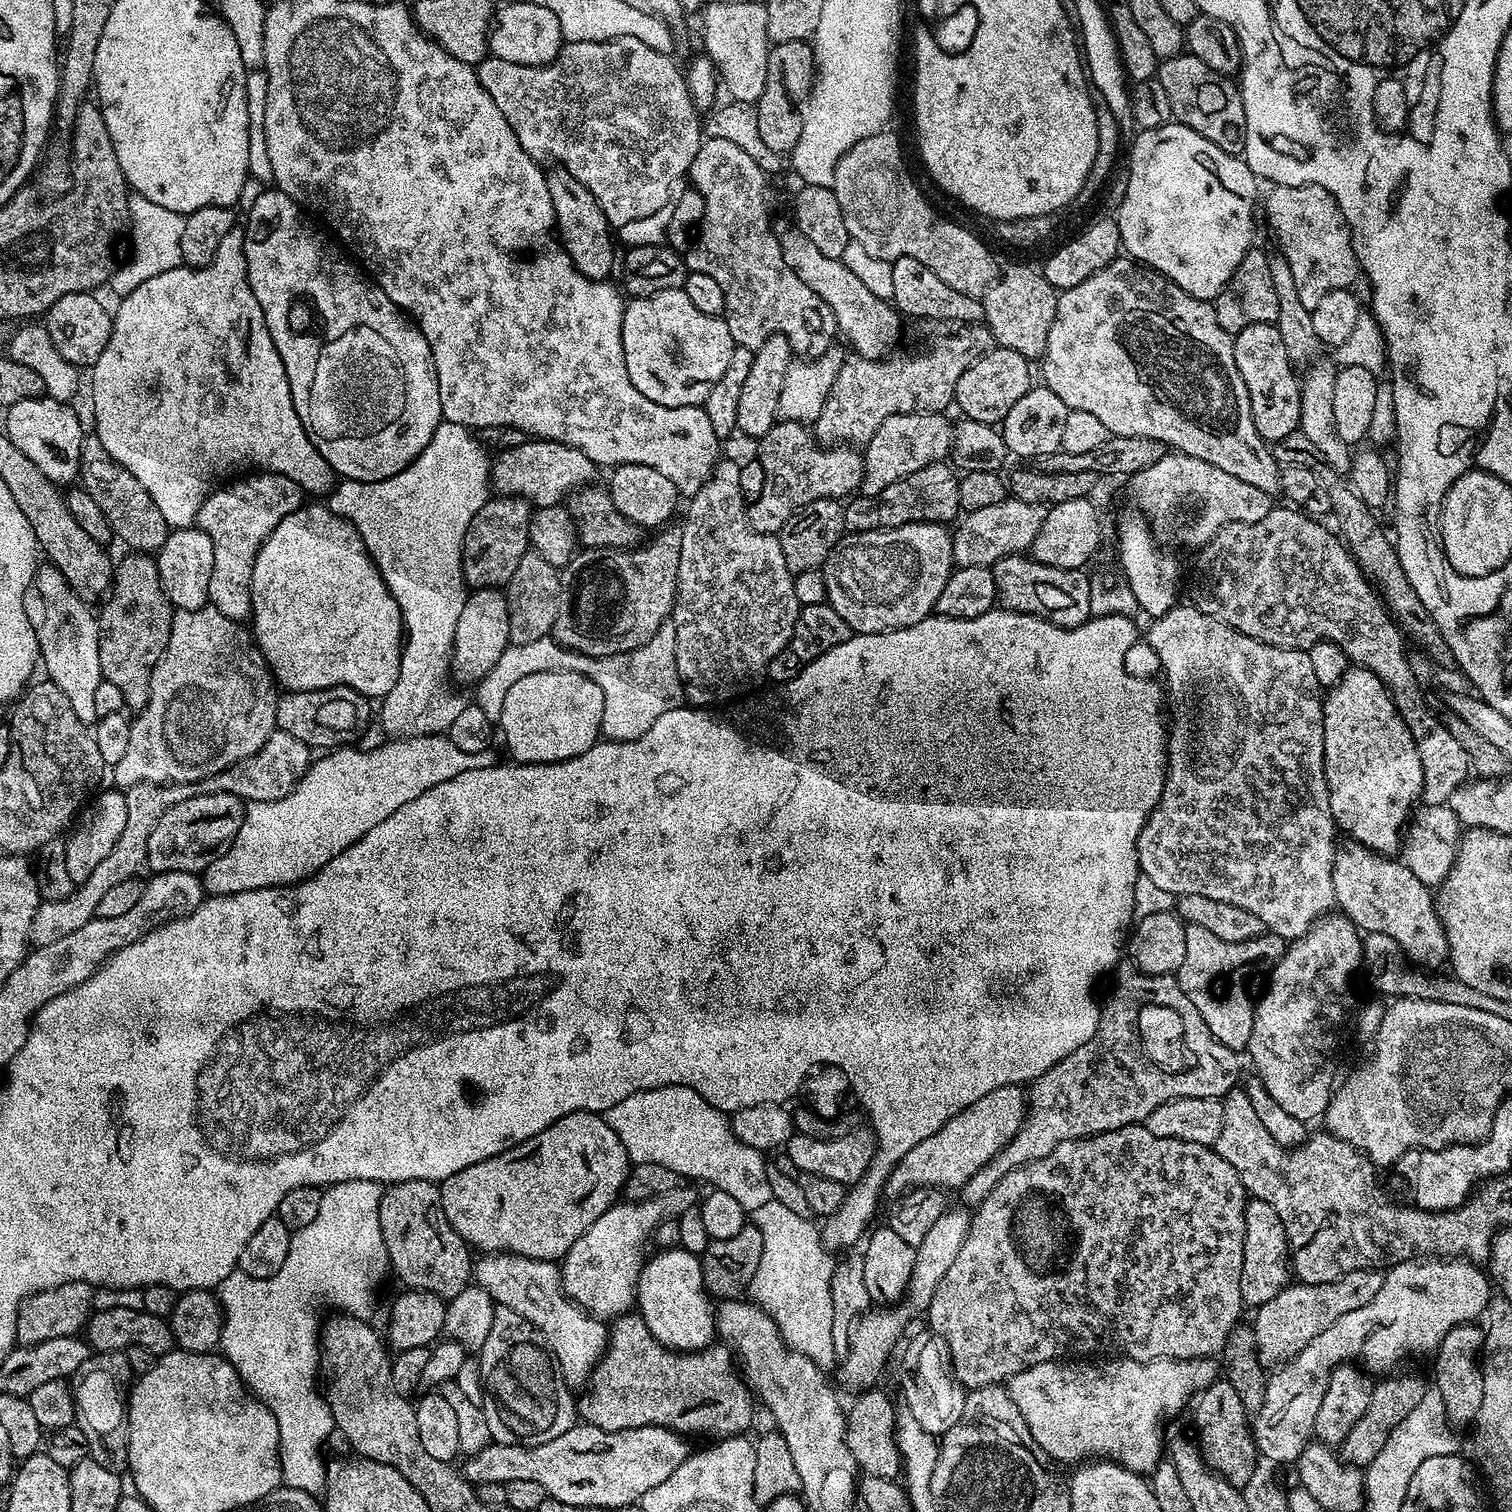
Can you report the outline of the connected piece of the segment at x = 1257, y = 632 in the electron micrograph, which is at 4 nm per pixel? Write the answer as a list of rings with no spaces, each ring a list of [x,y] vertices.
[[[1273,506],[1266,514],[1266,518],[1262,518],[1258,522],[1227,524],[1226,526],[1222,526],[1222,530],[1218,530],[1218,534],[1214,534],[1214,538],[1210,538],[1210,542],[1195,553],[1196,565],[1192,568],[1191,603],[1198,610],[1202,610],[1202,614],[1214,618],[1219,624],[1225,624],[1227,628],[1232,628],[1236,632],[1254,638],[1263,644],[1278,646],[1279,648],[1307,650],[1313,648],[1318,642],[1329,640],[1337,644],[1347,654],[1349,661],[1353,665],[1370,669],[1386,686],[1386,690],[1390,694],[1390,698],[1394,702],[1398,714],[1402,714],[1402,722],[1406,722],[1406,730],[1410,730],[1410,738],[1414,738],[1414,746],[1418,746],[1418,759],[1422,764],[1421,801],[1430,806],[1447,804],[1450,794],[1454,794],[1454,790],[1458,790],[1458,786],[1462,786],[1465,780],[1469,779],[1470,765],[1468,763],[1468,755],[1466,754],[1466,750],[1462,750],[1462,746],[1454,739],[1454,734],[1450,734],[1450,730],[1446,730],[1446,726],[1442,726],[1442,722],[1438,722],[1438,718],[1434,718],[1434,714],[1430,714],[1425,693],[1420,693],[1420,684],[1416,681],[1416,672],[1412,669],[1412,664],[1408,661],[1407,654],[1404,653],[1404,644],[1406,645],[1405,637],[1402,635],[1400,628],[1397,627],[1397,623],[1393,620],[1392,616],[1386,611],[1384,601],[1374,591],[1373,585],[1366,579],[1360,567],[1356,565],[1355,558],[1348,553],[1348,549],[1345,548],[1344,541],[1340,539],[1339,535],[1331,527],[1328,527],[1329,529],[1323,528],[1320,525],[1323,523],[1319,519],[1309,516],[1307,512],[1297,510],[1292,506],[1284,507],[1288,508]]]

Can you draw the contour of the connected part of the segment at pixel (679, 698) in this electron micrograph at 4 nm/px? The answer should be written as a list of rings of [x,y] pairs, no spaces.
[[[670,622],[663,624],[646,646],[613,656],[587,656],[575,652],[552,639],[551,635],[525,644],[509,643],[508,648],[502,650],[502,658],[498,658],[498,662],[494,662],[492,669],[475,685],[474,703],[486,718],[498,722],[502,718],[502,702],[506,702],[506,694],[514,687],[516,678],[543,672],[577,672],[598,682],[604,703],[600,731],[608,740],[642,738],[642,734],[646,734],[666,710],[674,710],[685,703],[684,687],[676,665],[674,626]]]

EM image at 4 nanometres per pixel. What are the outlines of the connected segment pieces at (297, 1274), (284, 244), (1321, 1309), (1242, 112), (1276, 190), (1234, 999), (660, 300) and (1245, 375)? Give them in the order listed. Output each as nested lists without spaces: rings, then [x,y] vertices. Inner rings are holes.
[[[351,1180],[334,1184],[323,1189],[322,1207],[319,1208],[314,1222],[310,1226],[302,1226],[292,1232],[290,1238],[290,1254],[286,1254],[286,1262],[282,1262],[282,1270],[270,1278],[250,1278],[242,1271],[231,1272],[230,1275],[220,1283],[218,1295],[220,1298],[220,1307],[224,1310],[224,1325],[220,1331],[219,1351],[225,1360],[229,1360],[234,1366],[241,1380],[248,1387],[249,1392],[257,1400],[263,1402],[274,1414],[278,1422],[278,1434],[280,1435],[280,1475],[282,1477],[283,1487],[302,1490],[306,1494],[319,1497],[323,1493],[327,1483],[328,1474],[326,1471],[326,1459],[320,1451],[324,1448],[324,1443],[328,1440],[328,1435],[334,1432],[332,1423],[332,1411],[328,1405],[327,1399],[318,1387],[318,1373],[320,1372],[320,1333],[322,1331],[322,1319],[320,1320],[320,1311],[324,1307],[337,1308],[335,1311],[340,1314],[347,1314],[357,1318],[371,1317],[372,1307],[376,1304],[376,1287],[380,1284],[380,1279],[384,1276],[384,1271],[389,1271],[388,1251],[384,1249],[382,1242],[382,1226],[380,1225],[380,1200],[384,1196],[384,1188],[378,1180]]]
[[[272,186],[269,189],[269,192],[258,193],[248,208],[248,221],[243,221],[242,224],[244,253],[246,254],[246,270],[248,271],[250,290],[254,290],[254,298],[258,298],[258,306],[262,306],[262,314],[266,318],[270,338],[282,358],[282,366],[286,366],[286,378],[290,382],[294,410],[298,410],[298,418],[302,422],[310,442],[316,447],[318,454],[322,454],[322,458],[326,458],[326,462],[332,467],[332,471],[336,473],[337,477],[357,480],[358,482],[378,482],[386,478],[394,478],[394,474],[409,468],[423,454],[426,446],[432,440],[434,430],[442,423],[440,399],[438,398],[438,378],[430,354],[430,342],[426,342],[418,325],[394,302],[390,302],[386,290],[379,288],[375,280],[365,275],[355,263],[352,263],[353,265],[347,264],[342,257],[328,252],[332,248],[333,241],[327,235],[324,237],[311,224],[313,221],[306,215],[305,209],[293,202],[279,188]]]
[[[1354,1270],[1346,1273],[1342,1279],[1325,1284],[1302,1284],[1292,1282],[1287,1285],[1270,1302],[1255,1309],[1256,1324],[1251,1325],[1256,1336],[1256,1355],[1265,1366],[1279,1366],[1293,1360],[1306,1346],[1306,1342],[1318,1338],[1326,1326],[1334,1326],[1342,1314],[1350,1314],[1350,1310],[1358,1310],[1358,1306],[1366,1306],[1378,1290],[1382,1290],[1384,1272],[1380,1270]]]
[[[1187,54],[1159,61],[1158,78],[1170,97],[1170,110],[1175,123],[1190,126],[1194,134],[1202,134],[1206,142],[1214,142],[1214,146],[1218,146],[1218,150],[1226,150],[1226,154],[1243,157],[1246,110],[1235,79],[1210,70],[1206,62],[1198,62],[1198,58]]]
[[[1281,184],[1267,189],[1268,197],[1262,200],[1262,216],[1268,219],[1268,228],[1276,239],[1279,255],[1286,258],[1291,273],[1294,274],[1294,286],[1298,286],[1298,294],[1302,298],[1302,306],[1312,309],[1334,290],[1351,289],[1358,277],[1358,265],[1350,226],[1338,206],[1338,202],[1322,186],[1307,184],[1306,186],[1282,186]]]
[[[1189,924],[1186,927],[1186,958],[1174,974],[1180,989],[1194,1002],[1202,1022],[1214,1034],[1214,1038],[1231,1052],[1243,1053],[1250,1042],[1250,1030],[1254,1030],[1254,992],[1248,989],[1248,979],[1256,972],[1259,960],[1275,962],[1284,956],[1286,942],[1278,934],[1265,931],[1263,936],[1246,942],[1222,942],[1210,930]]]
[[[683,288],[662,290],[658,294],[637,296],[629,299],[624,306],[622,318],[622,354],[626,360],[626,374],[630,374],[630,382],[641,394],[646,394],[650,402],[658,402],[658,406],[670,406],[687,410],[703,405],[705,398],[714,390],[714,382],[722,378],[726,366],[730,362],[730,354],[736,343],[730,338],[730,326],[723,316],[702,314],[686,298]]]
[[[1275,323],[1246,326],[1246,330],[1235,333],[1232,345],[1238,374],[1242,374],[1242,382],[1246,382],[1246,390],[1250,394],[1250,414],[1254,414],[1254,426],[1258,426],[1261,438],[1275,442],[1297,431],[1300,427],[1301,381],[1286,354],[1286,345]]]

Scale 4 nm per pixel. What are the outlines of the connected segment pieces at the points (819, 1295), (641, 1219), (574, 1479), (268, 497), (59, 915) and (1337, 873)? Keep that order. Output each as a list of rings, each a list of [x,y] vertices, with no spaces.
[[[771,1200],[751,1213],[751,1223],[764,1232],[762,1262],[750,1278],[747,1295],[774,1318],[782,1338],[798,1354],[810,1358],[819,1368],[835,1369],[838,1357],[831,1341],[833,1307],[830,1284],[834,1265],[829,1249],[822,1243],[822,1232],[812,1220],[798,1218],[782,1202]]]
[[[681,1186],[658,1194],[658,1198],[613,1204],[564,1256],[560,1268],[560,1287],[564,1295],[598,1320],[611,1322],[617,1316],[629,1315],[636,1308],[636,1283],[644,1269],[644,1247],[649,1247],[653,1230],[662,1221],[675,1220],[686,1214],[686,1210],[697,1207],[701,1199],[701,1193]]]
[[[577,1422],[566,1434],[558,1434],[558,1438],[550,1438],[550,1442],[542,1442],[538,1446],[522,1446],[521,1444],[488,1444],[486,1450],[478,1450],[478,1454],[467,1457],[462,1464],[464,1479],[477,1486],[484,1483],[509,1484],[515,1481],[538,1482],[548,1498],[558,1502],[566,1502],[570,1506],[594,1506],[598,1510],[616,1508],[622,1510],[627,1504],[636,1504],[646,1494],[646,1490],[654,1490],[654,1486],[666,1482],[682,1462],[690,1455],[689,1441],[679,1432],[658,1426],[638,1426],[630,1430],[607,1432],[593,1424]]]
[[[257,472],[241,475],[231,482],[216,489],[202,502],[196,515],[195,527],[205,532],[213,543],[213,566],[210,574],[208,604],[218,609],[226,618],[247,621],[252,615],[252,575],[254,574],[254,558],[258,550],[270,538],[274,526],[286,518],[286,514],[294,514],[305,503],[306,493],[290,478],[273,472]]]
[[[279,730],[272,732],[270,738],[254,755],[237,764],[232,764],[226,770],[214,774],[205,780],[199,780],[197,784],[135,784],[133,788],[124,792],[126,798],[126,827],[122,834],[118,834],[118,842],[114,842],[114,850],[98,862],[94,874],[85,884],[79,885],[69,897],[61,901],[45,900],[38,906],[34,914],[34,922],[28,931],[29,941],[35,947],[50,946],[50,942],[59,942],[66,938],[66,934],[74,934],[74,930],[82,930],[86,922],[96,919],[98,902],[118,882],[126,882],[135,877],[139,868],[145,867],[148,859],[148,843],[150,842],[150,830],[158,826],[158,818],[170,810],[178,802],[186,802],[186,798],[194,798],[198,794],[210,794],[211,792],[225,792],[234,794],[245,802],[261,800],[270,802],[278,798],[286,798],[296,788],[297,782],[306,774],[310,763],[310,749],[303,744],[294,734],[286,734]]]
[[[1345,839],[1337,847],[1334,858],[1334,898],[1335,907],[1347,916],[1361,933],[1381,932],[1394,938],[1397,946],[1413,965],[1424,966],[1422,964],[1434,963],[1436,956],[1447,957],[1446,930],[1436,913],[1433,889],[1418,882],[1418,878],[1414,878],[1412,871],[1399,859],[1385,858],[1354,840]]]

